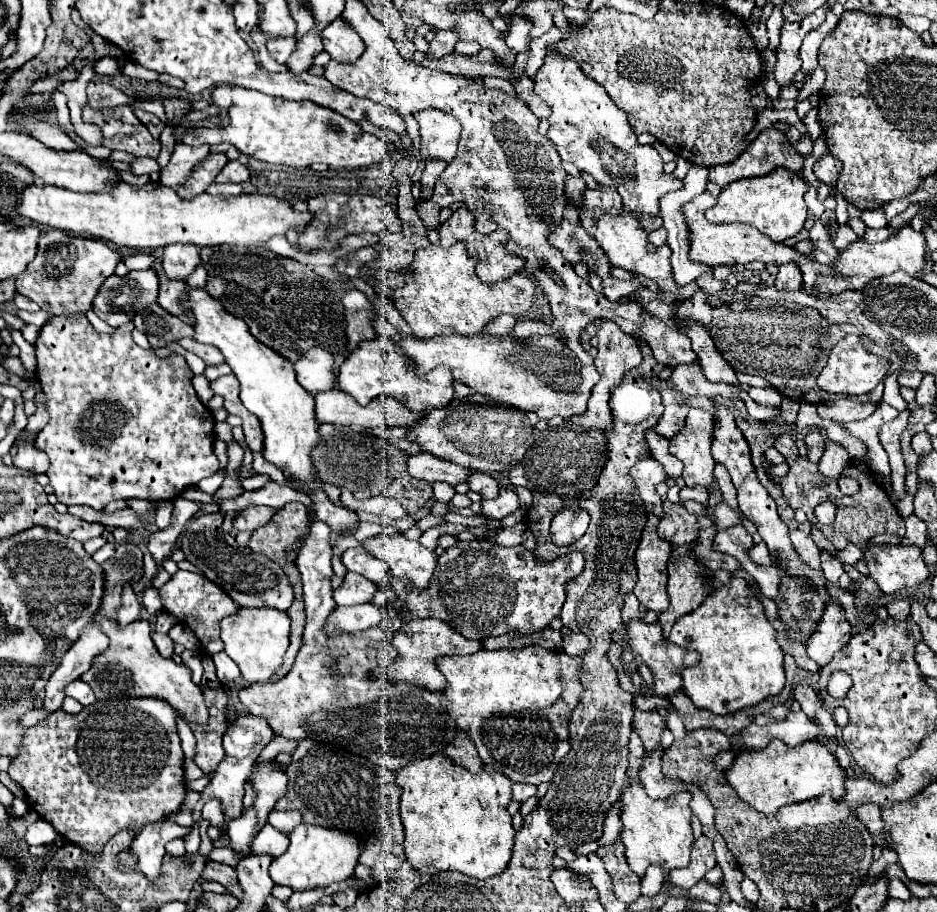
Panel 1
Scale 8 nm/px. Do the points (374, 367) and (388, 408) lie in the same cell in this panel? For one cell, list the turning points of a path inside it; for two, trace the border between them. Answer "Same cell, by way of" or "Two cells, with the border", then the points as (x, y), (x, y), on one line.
Two cells, with the border (357, 401), (360, 405), (366, 406), (375, 398), (392, 396), (399, 404), (403, 405), (403, 408), (416, 413)

